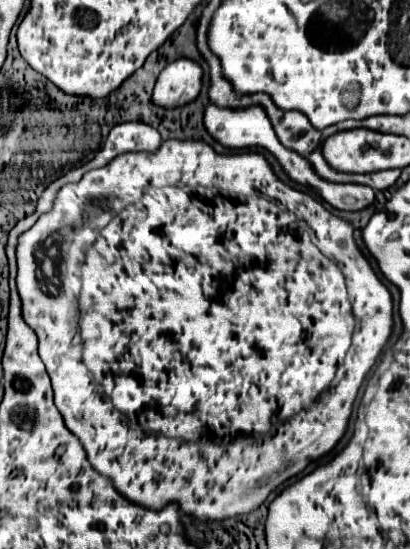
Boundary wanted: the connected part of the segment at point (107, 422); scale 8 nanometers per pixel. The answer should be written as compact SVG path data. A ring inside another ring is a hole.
M166 140L166 142L162 142L162 144L160 144L160 148L158 148L158 150L156 150L156 152L136 152L136 154L132 154L132 156L130 156L130 154L120 154L120 156L116 156L116 158L114 158L114 160L110 160L110 162L108 162L108 164L106 164L106 166L102 166L102 168L94 168L94 170L90 170L90 172L86 172L86 174L84 174L84 176L82 176L82 180L80 180L80 182L74 182L74 184L64 184L64 186L62 186L62 188L60 188L60 190L58 190L58 194L56 194L56 200L54 200L54 206L52 206L52 210L50 210L50 212L46 212L46 214L42 214L42 216L40 216L40 218L38 218L38 222L36 222L36 224L34 224L34 226L32 226L32 228L30 228L30 230L26 230L26 232L22 232L22 234L20 234L20 236L18 236L18 246L16 246L16 258L18 258L18 276L16 276L16 288L18 288L18 294L20 294L20 300L22 300L22 318L24 318L24 322L26 322L26 324L28 324L28 326L30 326L30 328L32 328L32 330L34 330L34 332L36 332L36 336L38 336L38 354L40 354L40 358L42 358L42 362L44 362L44 364L46 364L46 370L48 370L48 376L50 376L50 380L52 380L52 390L54 390L54 404L56 404L56 408L58 408L58 412L60 412L60 414L62 414L62 418L64 418L64 422L66 422L66 428L68 428L68 430L70 430L70 432L74 432L74 436L76 436L76 438L78 438L78 440L80 440L80 442L82 442L82 448L84 448L84 450L86 450L86 454L88 454L88 462L90 462L90 464L92 464L92 468L94 468L94 470L96 470L96 472L98 472L98 474L102 474L102 476L106 476L106 478L108 478L108 480L110 480L110 482L112 482L112 484L114 484L114 488L116 488L116 490L118 490L118 492L120 492L120 494L122 494L122 496L124 496L124 498L128 498L128 500L130 500L130 502L134 502L134 504L138 504L138 506L142 506L142 508L148 508L148 510L154 510L154 512L158 512L158 510L162 510L162 508L164 508L164 506L168 506L168 504L178 504L178 508L180 508L180 512L182 512L182 514L188 514L188 516L192 516L192 518L198 518L198 520L204 520L204 522L206 522L206 520L224 520L224 518L240 518L240 516L244 516L244 514L250 514L250 512L254 512L254 510L258 510L258 508L260 508L260 506L262 506L262 504L264 504L264 502L266 502L266 498L268 498L268 496L270 496L270 494L272 494L272 492L274 492L274 490L276 490L276 488L280 488L280 486L282 486L282 484L284 484L284 482L286 482L286 480L290 480L290 478L294 478L294 476L296 476L296 474L300 474L300 472L302 472L302 470L304 470L304 468L306 468L306 466L308 466L308 464L310 464L310 462L314 462L314 460L318 460L318 458L322 458L322 456L326 456L326 454L328 454L328 452L332 452L332 450L334 450L334 448L336 448L336 444L338 444L338 442L340 442L340 440L342 440L342 438L344 438L344 434L346 434L346 428L348 428L348 422L350 422L350 414L352 414L352 406L354 406L354 400L356 400L356 396L358 396L358 390L360 390L360 386L362 386L362 382L364 382L364 379L365 379L365 378L366 378L366 375L367 375L367 373L368 373L368 372L370 372L370 368L372 368L372 366L374 366L374 364L376 364L376 360L378 360L378 358L380 358L380 354L382 354L382 350L384 350L384 348L386 348L386 344L388 344L388 342L390 342L390 338L392 338L392 330L394 330L394 318L392 318L392 308L394 308L394 302L392 302L392 294L390 294L390 290L388 290L388 286L386 286L386 284L384 284L384 282L382 282L382 280L380 280L380 278L378 278L378 276L376 276L376 272L374 272L374 268L372 268L372 264L370 264L370 262L368 262L368 258L366 258L366 256L364 256L364 254L362 254L362 252L360 252L360 248L359 248L359 247L358 247L358 246L357 246L357 244L356 244L356 240L354 240L354 224L352 224L352 222L350 222L350 220L346 220L346 218L342 218L342 216L336 216L336 214L334 214L334 212L332 212L332 210L328 210L328 208L326 208L326 206L324 206L324 204L322 204L322 202L318 202L318 200L316 200L316 198L312 198L312 196L310 196L310 194L304 194L304 192L298 192L298 190L294 190L294 188L290 188L290 186L286 186L286 184L284 184L284 182L282 182L282 180L280 180L280 178L278 178L278 176L276 176L276 174L274 174L274 170L272 170L272 166L270 166L270 162L268 162L268 160L266 160L266 158L264 158L264 154L260 154L260 152L254 152L254 150L248 150L248 152L240 152L240 154L218 154L218 152L216 152L216 150L214 150L214 148L212 148L212 146L210 146L210 144L206 144L206 142L204 142L204 140ZM158 176L160 176L160 178L164 178L164 182L166 182L166 184L164 184L164 186L152 186L152 188L150 188L150 184L158 184ZM172 178L174 178L174 180L176 180L176 182L174 182L174 184L170 184L170 182L168 182L168 180L172 180ZM100 228L102 228L102 232L100 232L100 236L98 236L98 240L96 240L96 238L94 238L94 234L96 234L96 230L100 230ZM318 240L320 240L320 241L322 241L322 243L324 243L324 248L325 248L325 249L324 249L324 252L325 252L325 253L330 253L330 258L328 258L328 256L324 256L324 254L322 254L322 252L320 252L320 246L316 246L316 242L318 242ZM336 374L337 374L337 375L338 375L338 376L339 376L339 377L341 377L341 378L340 378L340 379L339 379L339 381L338 381L338 383L337 383L337 386L336 386L336 388L332 388L332 382L334 382L334 378L336 378Z

